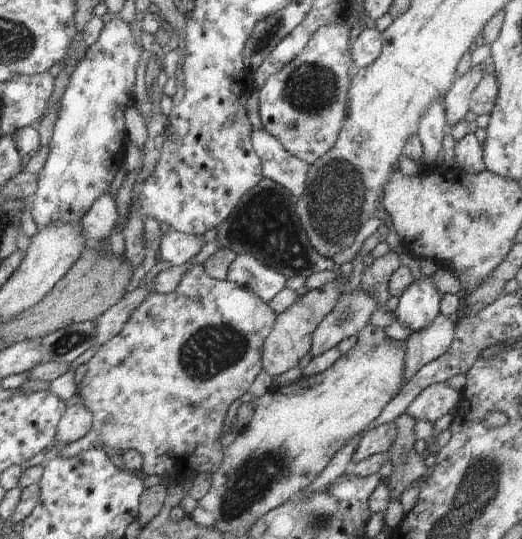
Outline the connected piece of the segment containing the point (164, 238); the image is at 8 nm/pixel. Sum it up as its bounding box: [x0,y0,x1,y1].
[159,228,205,266]

